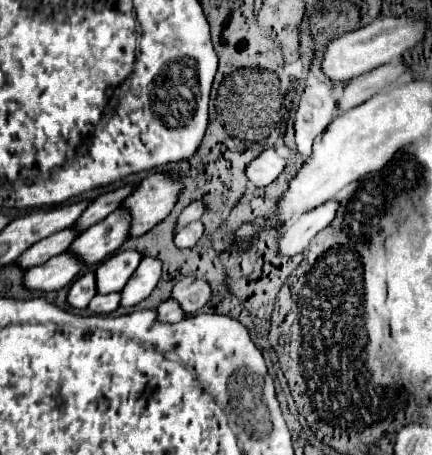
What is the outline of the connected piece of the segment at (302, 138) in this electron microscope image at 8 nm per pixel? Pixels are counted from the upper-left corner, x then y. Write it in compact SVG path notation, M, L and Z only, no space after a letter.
M321 82L307 84L295 116L295 144L299 154L305 158L311 156L315 138L329 126L335 116L337 100L331 96L329 88Z

